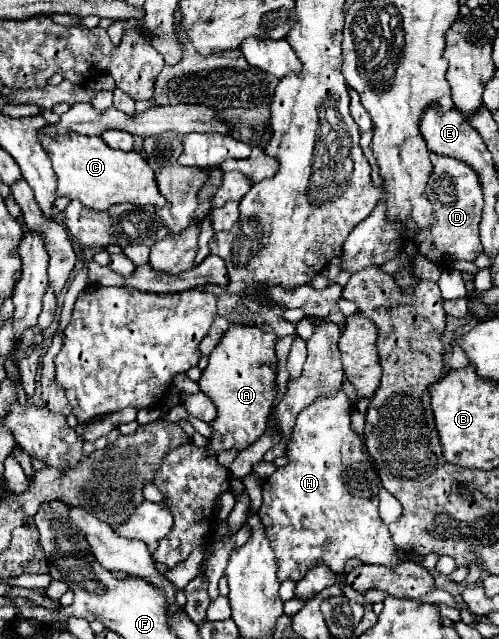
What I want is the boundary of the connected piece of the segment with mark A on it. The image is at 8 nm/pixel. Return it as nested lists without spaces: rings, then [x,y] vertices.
[[[230,324],[230,328],[224,332],[220,338],[218,346],[212,350],[208,358],[208,366],[202,370],[200,378],[200,390],[216,404],[218,416],[212,422],[212,436],[210,436],[210,454],[218,454],[228,448],[244,450],[250,444],[254,444],[260,436],[266,434],[266,424],[268,416],[274,404],[274,398],[278,396],[278,386],[276,386],[276,376],[278,376],[278,356],[276,356],[276,334],[274,332],[264,332],[258,326],[246,326],[246,324]]]

